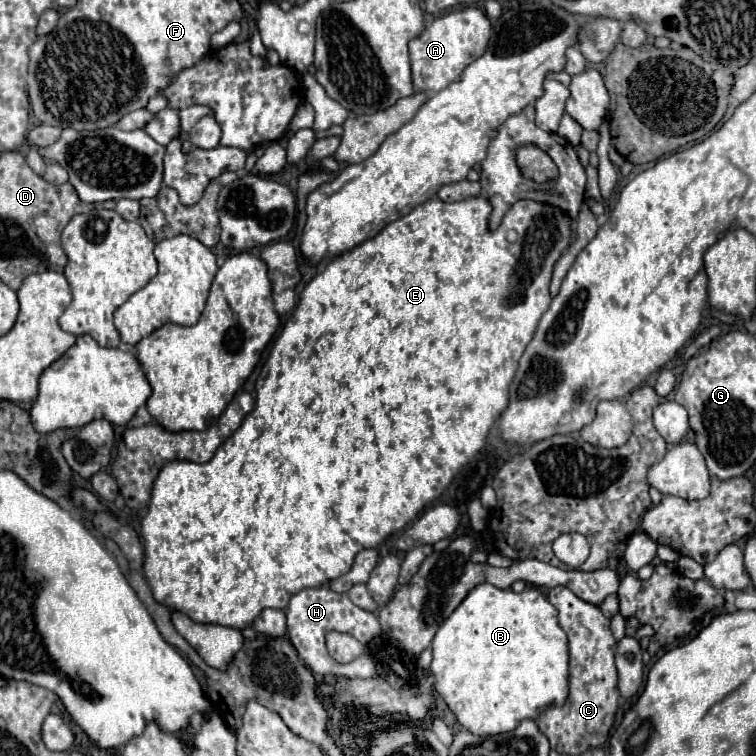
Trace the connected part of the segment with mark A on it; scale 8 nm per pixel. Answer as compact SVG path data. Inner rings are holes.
M465 7L437 17L421 35L409 41L411 73L417 91L441 91L453 81L457 81L463 69L485 53L487 41L491 37L491 23L479 7Z

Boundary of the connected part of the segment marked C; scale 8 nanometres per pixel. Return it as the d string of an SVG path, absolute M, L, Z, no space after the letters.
M555 587L549 591L549 603L559 611L559 625L569 637L569 697L565 705L551 705L547 707L537 719L539 731L549 739L551 749L557 753L569 753L569 755L579 755L587 751L589 747L603 747L603 743L609 737L609 729L615 721L617 713L617 669L615 669L615 649L617 641L609 629L609 619L601 613L601 609L593 603L587 603L579 599L571 589L567 587Z

